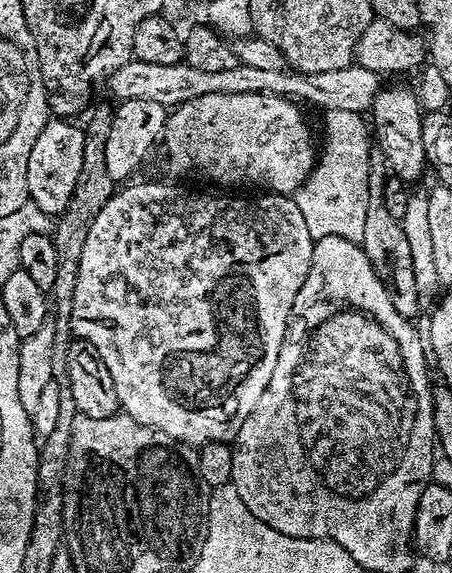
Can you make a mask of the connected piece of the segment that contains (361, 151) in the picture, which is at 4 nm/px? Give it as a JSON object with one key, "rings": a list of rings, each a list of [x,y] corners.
{"rings":[[[328,109],[324,112],[324,117],[326,141],[323,144],[321,141],[320,155],[314,169],[296,193],[300,214],[304,214],[308,234],[314,241],[335,236],[361,242],[364,238],[364,214],[368,210],[371,149],[371,145],[366,144],[368,124],[363,113],[347,110]]]}

